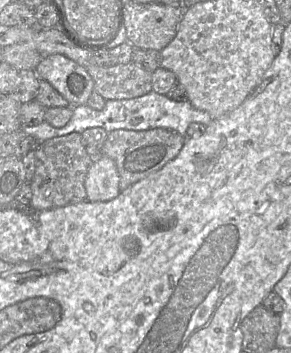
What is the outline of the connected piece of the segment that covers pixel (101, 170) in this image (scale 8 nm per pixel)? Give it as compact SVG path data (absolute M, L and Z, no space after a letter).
M105 155L95 157L84 185L88 201L109 201L116 198L121 189L115 161Z

